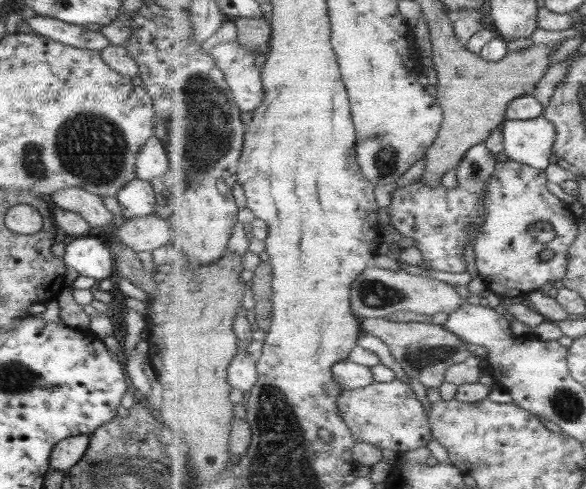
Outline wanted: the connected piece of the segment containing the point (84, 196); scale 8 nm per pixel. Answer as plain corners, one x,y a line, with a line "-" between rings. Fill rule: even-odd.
67,187
59,189
47,196
50,205
54,205
64,211
78,214
85,220
95,232
99,227
105,227
109,222
114,223
111,214
105,209
102,199
79,187

